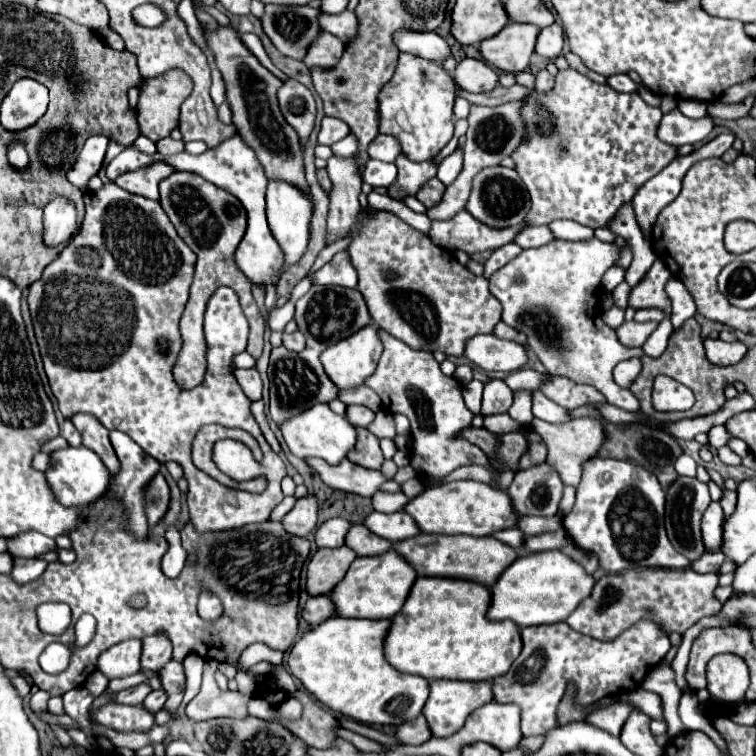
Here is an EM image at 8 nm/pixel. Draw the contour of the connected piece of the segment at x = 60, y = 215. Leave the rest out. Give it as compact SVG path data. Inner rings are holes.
M57 197L43 209L43 240L49 246L65 244L77 232L75 208L65 197Z

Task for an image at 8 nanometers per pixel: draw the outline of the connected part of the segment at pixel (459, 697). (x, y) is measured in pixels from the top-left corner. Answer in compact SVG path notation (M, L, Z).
M433 680L429 682L429 698L423 706L423 716L431 728L431 734L435 738L451 736L455 734L465 718L479 706L493 700L491 684L489 682L459 682L459 680Z

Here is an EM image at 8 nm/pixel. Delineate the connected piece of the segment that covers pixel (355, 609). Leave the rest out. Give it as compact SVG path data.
M391 548L381 556L355 558L347 576L331 590L329 598L335 604L335 614L343 618L393 618L401 610L415 578L415 570Z

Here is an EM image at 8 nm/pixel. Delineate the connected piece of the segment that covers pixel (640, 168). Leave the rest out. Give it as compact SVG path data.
M571 68L559 70L555 86L549 94L533 92L527 98L523 120L531 134L511 154L511 158L515 160L515 170L531 194L531 210L527 214L527 222L531 226L549 224L555 218L569 218L589 228L601 228L621 204L629 202L651 176L655 176L677 156L675 146L669 146L657 138L657 126L661 120L659 108L649 106L639 92L617 92L607 84L591 82L587 76Z

